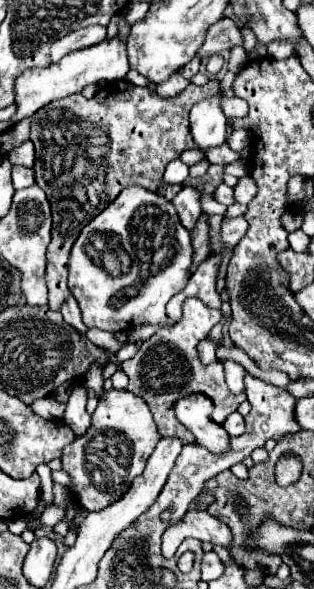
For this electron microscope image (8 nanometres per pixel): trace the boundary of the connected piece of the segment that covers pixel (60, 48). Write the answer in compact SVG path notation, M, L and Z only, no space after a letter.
M87 26L87 28L75 30L51 46L51 60L59 62L65 54L69 54L73 50L81 50L85 46L93 46L105 38L107 38L105 26Z

